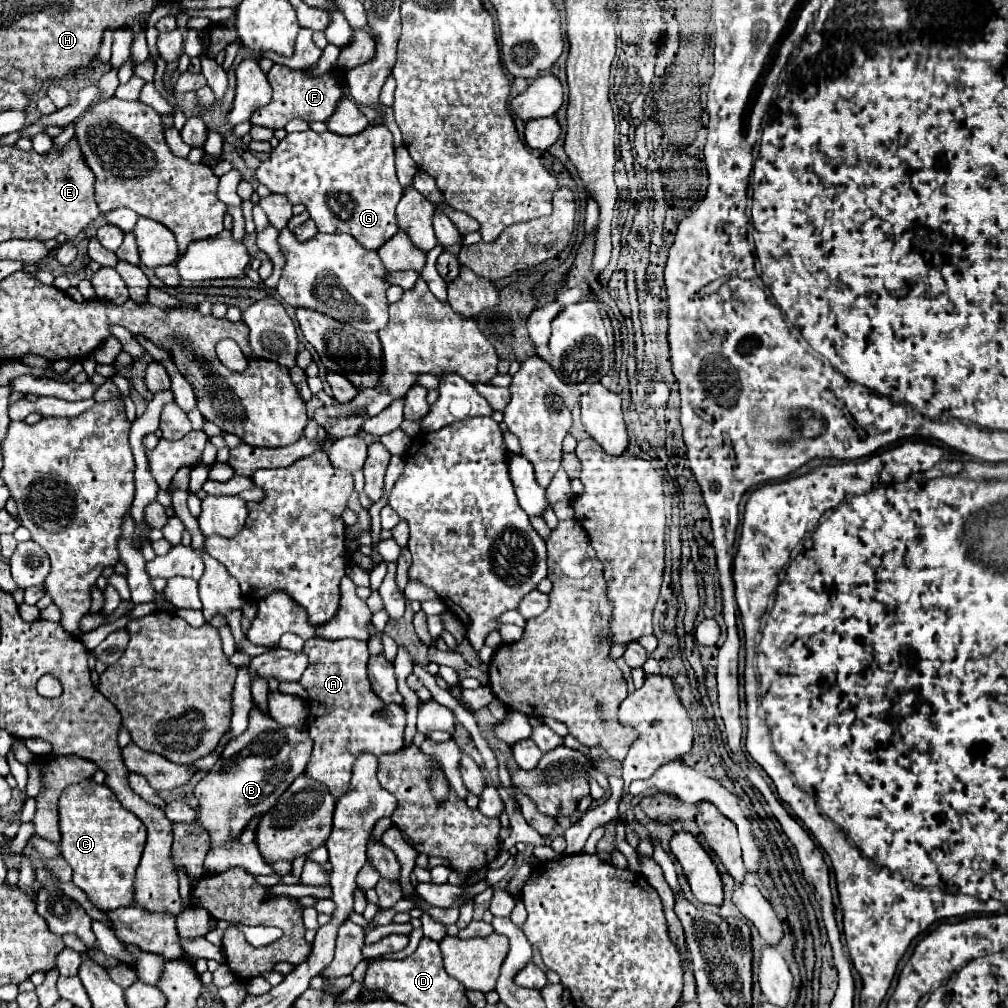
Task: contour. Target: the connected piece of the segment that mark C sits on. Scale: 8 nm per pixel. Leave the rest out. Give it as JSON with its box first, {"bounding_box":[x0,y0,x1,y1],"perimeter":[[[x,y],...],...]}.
{"bounding_box":[59,779,145,911],"perimeter":[[[93,779],[81,781],[77,785],[67,787],[59,797],[59,827],[61,827],[61,843],[59,851],[67,859],[67,863],[73,869],[73,883],[85,891],[89,901],[97,909],[113,911],[119,907],[127,907],[133,903],[133,879],[135,869],[139,865],[143,847],[145,847],[145,825],[139,817],[135,817],[131,811],[123,809],[115,793],[107,785],[97,785]]]}

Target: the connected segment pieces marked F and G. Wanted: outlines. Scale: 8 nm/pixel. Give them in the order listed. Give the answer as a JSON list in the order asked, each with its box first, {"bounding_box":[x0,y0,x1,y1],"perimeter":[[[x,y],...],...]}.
[{"bounding_box":[251,65,343,129],"perimeter":[[[273,65],[273,69],[267,73],[269,83],[273,87],[273,99],[269,105],[261,107],[251,115],[253,125],[269,127],[269,129],[283,129],[291,119],[299,117],[307,123],[311,121],[327,121],[333,111],[337,109],[339,101],[343,99],[343,71],[333,69],[325,75],[313,77],[307,71],[293,71],[285,65]]]},{"bounding_box":[257,125,403,251],"perimeter":[[[369,125],[363,133],[349,135],[349,137],[337,135],[331,131],[315,133],[311,129],[303,133],[289,133],[271,151],[271,157],[259,165],[257,179],[273,193],[287,195],[291,203],[305,205],[321,233],[349,233],[365,249],[377,251],[383,243],[387,243],[399,231],[395,207],[403,195],[403,189],[395,175],[393,137],[389,129],[383,129],[383,125],[379,127]]]}]

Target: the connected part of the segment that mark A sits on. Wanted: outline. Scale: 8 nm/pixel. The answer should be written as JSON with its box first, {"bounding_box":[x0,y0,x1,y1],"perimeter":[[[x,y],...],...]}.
{"bounding_box":[301,639,405,799],"perimeter":[[[309,639],[305,641],[303,651],[309,655],[309,667],[301,675],[301,685],[309,691],[311,699],[317,699],[317,705],[311,707],[311,717],[307,719],[315,747],[305,773],[315,781],[325,783],[331,789],[331,795],[339,799],[349,791],[351,767],[361,753],[381,757],[403,749],[405,711],[401,705],[385,705],[371,691],[367,679],[369,651],[365,641]]]}

